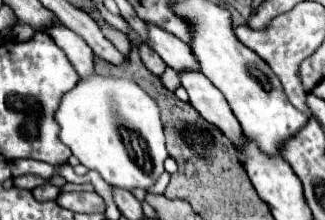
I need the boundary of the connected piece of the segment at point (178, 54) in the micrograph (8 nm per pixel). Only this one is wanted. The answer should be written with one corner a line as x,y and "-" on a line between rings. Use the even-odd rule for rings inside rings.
148,25
148,41
146,43
176,73
180,73
182,69
198,69
198,61
192,55
188,43
180,41
172,33
168,33
168,31
164,31
164,29
156,27
156,25

